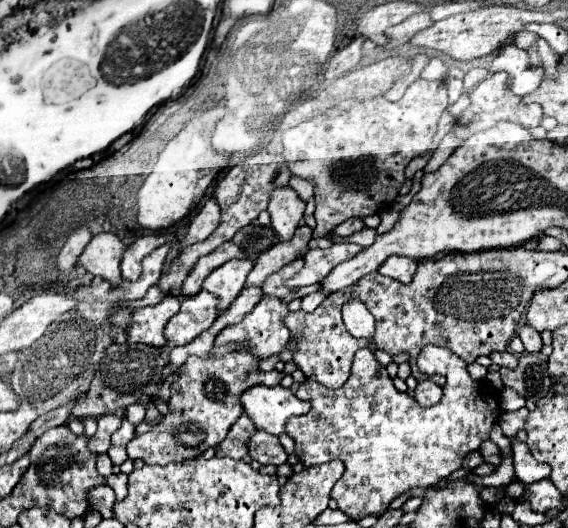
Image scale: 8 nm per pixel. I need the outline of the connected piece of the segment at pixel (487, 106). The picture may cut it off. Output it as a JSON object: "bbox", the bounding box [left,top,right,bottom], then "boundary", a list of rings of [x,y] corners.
{"bbox":[451,72,543,140],"boundary":[[[499,72],[499,74],[493,74],[493,76],[489,76],[487,80],[483,80],[483,82],[479,82],[475,86],[475,90],[469,94],[469,100],[471,100],[469,108],[455,120],[455,126],[451,130],[455,134],[455,138],[467,140],[479,128],[481,130],[487,130],[489,128],[489,122],[501,122],[501,120],[509,120],[509,122],[521,124],[525,128],[541,126],[543,112],[541,112],[539,104],[525,104],[519,96],[511,94],[509,88],[505,88],[505,84],[507,84],[507,74],[505,72]]]}

